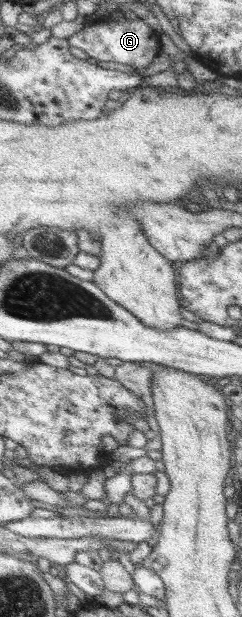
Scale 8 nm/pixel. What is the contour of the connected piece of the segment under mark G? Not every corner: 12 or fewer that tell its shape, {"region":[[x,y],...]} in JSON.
{"region":[[139,18],[87,22],[65,39],[96,62],[144,69],[159,35]]}

